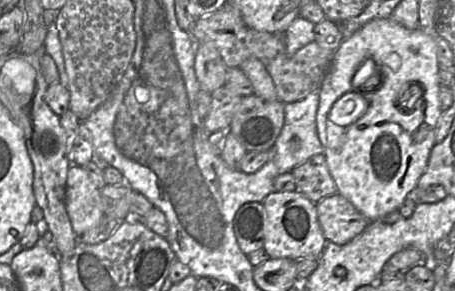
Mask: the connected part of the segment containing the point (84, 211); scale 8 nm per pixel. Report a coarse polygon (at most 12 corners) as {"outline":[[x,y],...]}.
{"outline":[[68,169],[65,206],[77,236],[104,216],[100,190]]}

